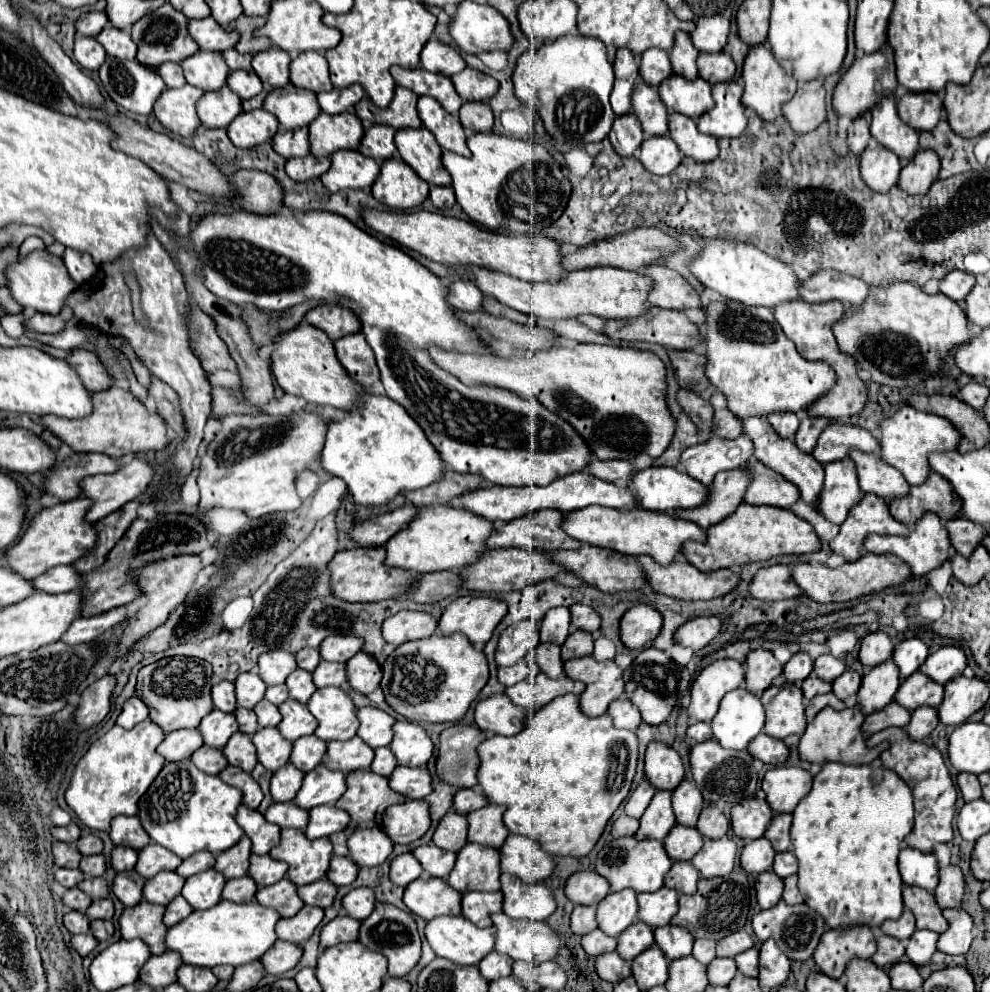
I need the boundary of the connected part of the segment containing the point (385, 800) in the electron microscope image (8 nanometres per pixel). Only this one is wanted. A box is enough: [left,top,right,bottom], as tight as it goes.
[336,770,406,834]

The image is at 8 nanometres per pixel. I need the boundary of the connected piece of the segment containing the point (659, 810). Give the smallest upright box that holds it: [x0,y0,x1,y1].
[636,790,676,840]

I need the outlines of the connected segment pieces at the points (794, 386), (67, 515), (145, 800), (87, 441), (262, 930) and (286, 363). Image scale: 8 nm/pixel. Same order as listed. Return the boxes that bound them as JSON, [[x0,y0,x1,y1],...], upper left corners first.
[[702,300,836,418],[4,498,96,580],[138,760,244,858],[38,386,168,458],[166,900,280,968],[272,324,362,410]]

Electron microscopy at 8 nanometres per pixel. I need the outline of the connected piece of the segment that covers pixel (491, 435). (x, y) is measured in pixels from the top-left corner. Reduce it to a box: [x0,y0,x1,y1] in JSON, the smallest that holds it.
[172,206,592,486]

